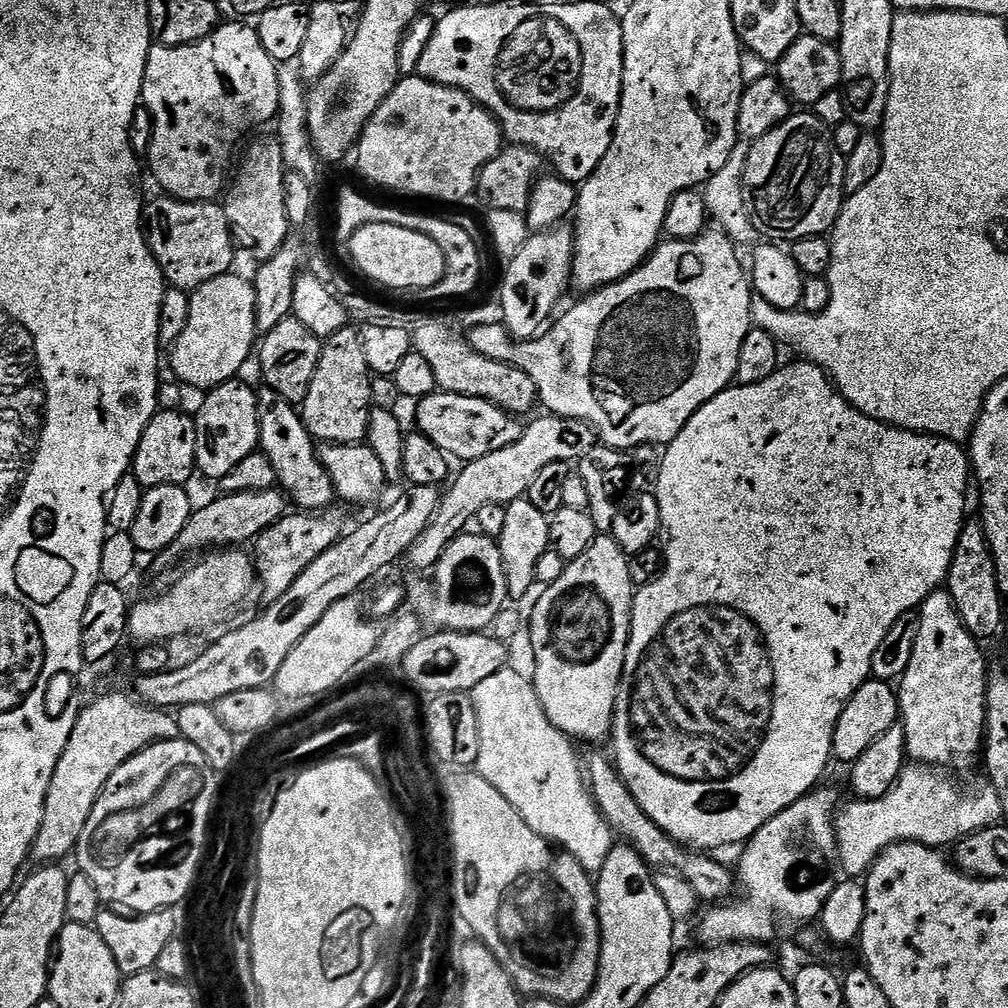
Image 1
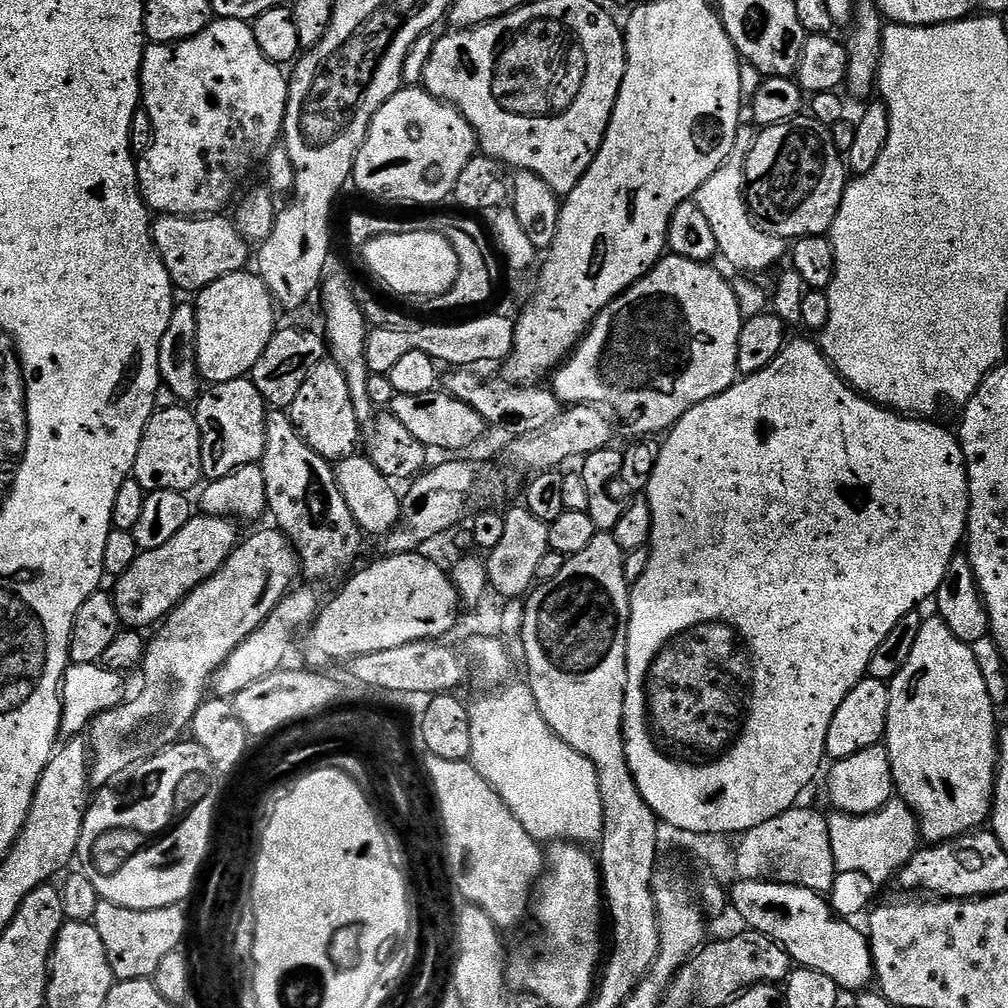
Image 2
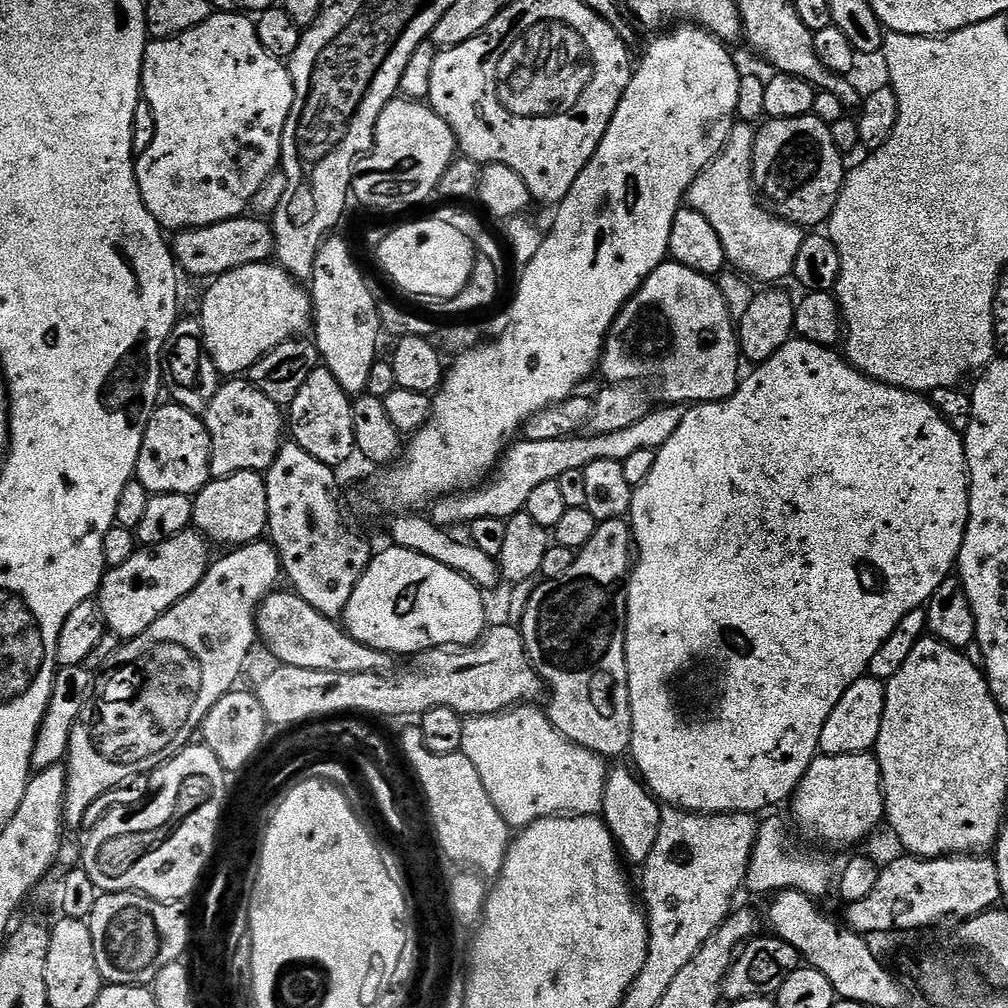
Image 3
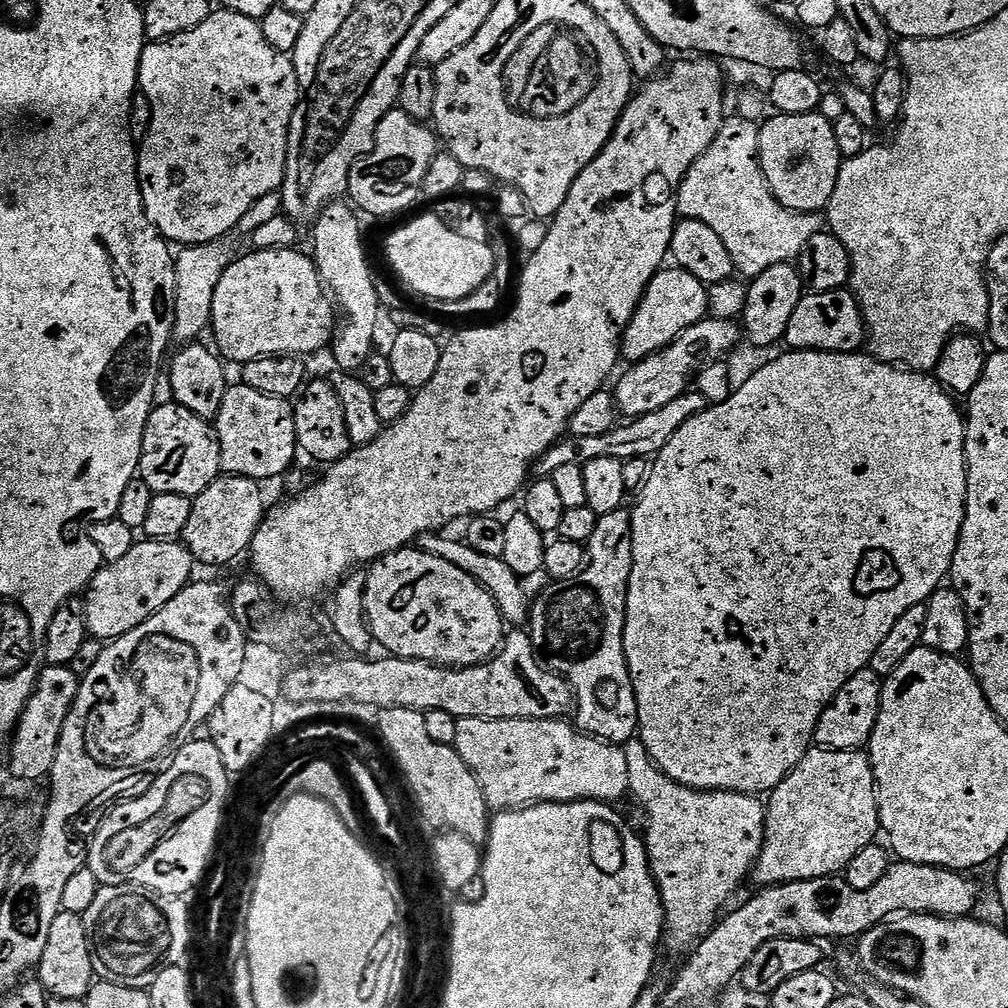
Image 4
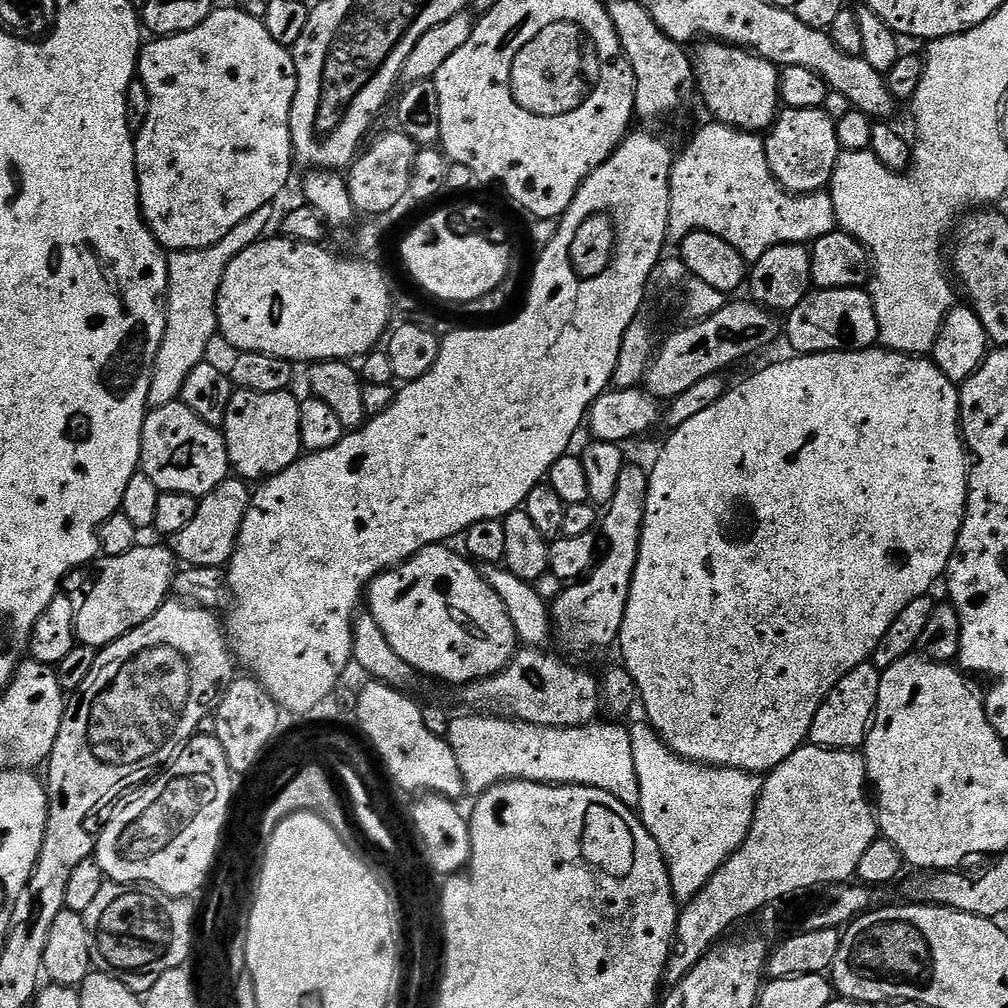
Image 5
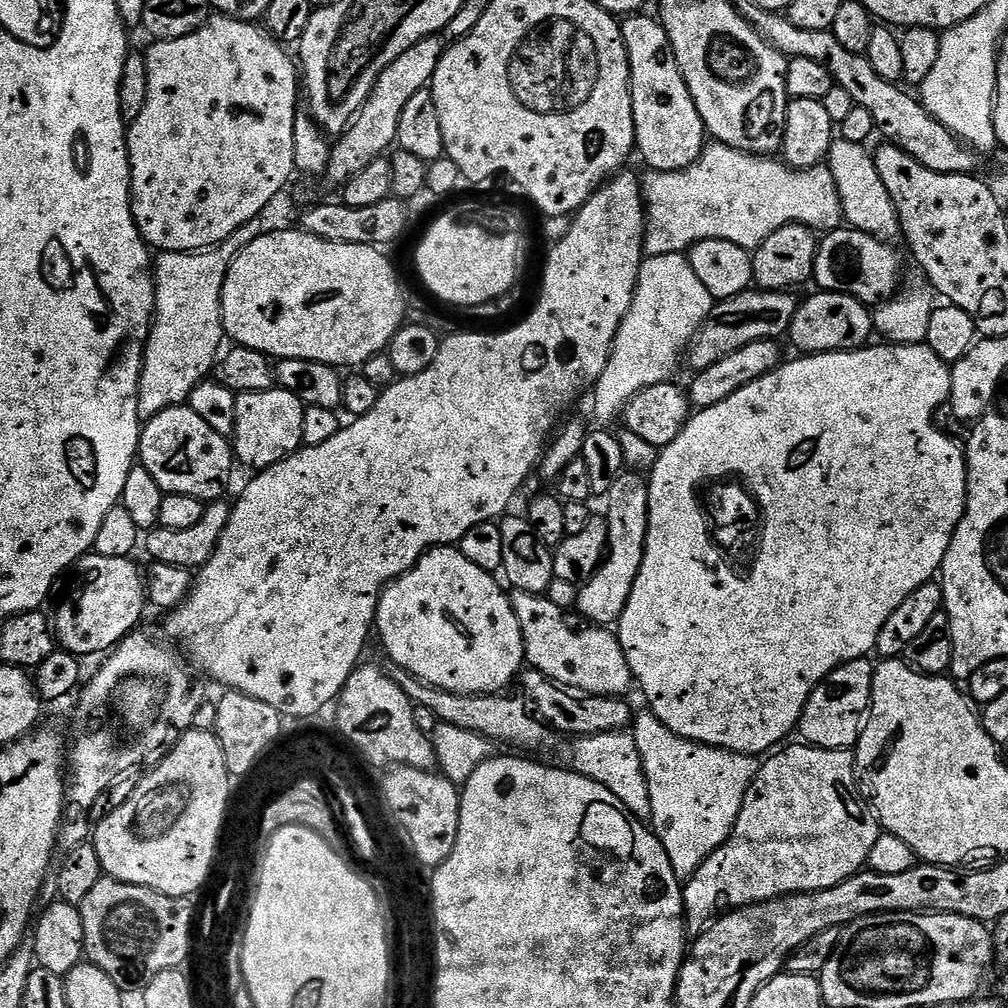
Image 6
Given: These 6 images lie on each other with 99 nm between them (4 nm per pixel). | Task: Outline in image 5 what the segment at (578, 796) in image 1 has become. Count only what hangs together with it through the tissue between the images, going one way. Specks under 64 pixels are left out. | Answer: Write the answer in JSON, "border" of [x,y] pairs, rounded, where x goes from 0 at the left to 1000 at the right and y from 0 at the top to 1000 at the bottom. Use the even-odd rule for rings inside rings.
{"border":[[[449,709],[445,713],[442,733],[450,744],[450,752],[454,752],[454,764],[465,787],[478,787],[499,774],[576,778],[613,792],[613,796],[625,803],[634,803],[635,789],[627,759],[625,725],[615,716],[588,716],[576,722],[539,722],[511,712],[460,709],[464,710]]]}

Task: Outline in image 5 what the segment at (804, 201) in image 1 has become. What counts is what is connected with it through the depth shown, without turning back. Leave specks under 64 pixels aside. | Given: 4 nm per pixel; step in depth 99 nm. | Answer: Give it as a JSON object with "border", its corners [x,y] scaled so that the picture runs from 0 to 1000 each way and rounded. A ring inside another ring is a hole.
{"border":[[[816,106],[801,107],[778,107],[766,120],[766,126],[761,128],[757,136],[758,153],[760,161],[766,170],[766,176],[774,183],[775,187],[783,192],[797,192],[799,190],[813,190],[820,188],[825,182],[825,174],[833,160],[835,148],[829,133],[829,119],[822,115]]]}

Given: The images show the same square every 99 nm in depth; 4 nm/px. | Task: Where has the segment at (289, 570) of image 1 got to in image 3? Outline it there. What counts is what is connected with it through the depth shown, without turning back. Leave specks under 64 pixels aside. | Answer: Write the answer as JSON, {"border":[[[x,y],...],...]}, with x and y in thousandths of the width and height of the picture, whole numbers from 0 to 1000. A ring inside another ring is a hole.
{"border":[[[266,538],[243,540],[223,549],[219,556],[211,555],[207,559],[200,577],[196,577],[185,593],[161,609],[161,613],[157,613],[157,617],[153,617],[140,631],[120,638],[113,652],[114,658],[135,659],[136,665],[143,670],[131,694],[95,694],[92,698],[90,695],[89,705],[83,705],[73,716],[65,751],[67,779],[63,809],[68,814],[81,813],[87,801],[94,794],[101,793],[110,782],[125,777],[130,770],[149,768],[163,758],[164,751],[184,741],[191,733],[190,725],[193,722],[195,725],[204,708],[212,704],[212,696],[231,686],[235,682],[234,674],[243,670],[250,642],[256,639],[255,603],[280,575],[278,552]]]}

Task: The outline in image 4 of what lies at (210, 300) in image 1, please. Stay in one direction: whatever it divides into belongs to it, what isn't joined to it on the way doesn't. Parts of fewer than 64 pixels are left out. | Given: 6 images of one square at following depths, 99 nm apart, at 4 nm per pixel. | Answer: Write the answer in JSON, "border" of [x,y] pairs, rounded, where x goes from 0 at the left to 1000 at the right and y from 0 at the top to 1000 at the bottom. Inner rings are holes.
{"border":[[[259,246],[247,249],[247,254],[231,257],[230,263],[220,272],[216,280],[216,288],[212,288],[212,300],[210,301],[210,320],[208,322],[209,332],[214,332],[212,345],[223,358],[231,357],[235,363],[246,361],[261,353],[293,353],[295,355],[306,355],[309,349],[317,349],[326,344],[330,339],[331,330],[335,325],[335,310],[331,305],[331,298],[323,289],[321,282],[317,279],[316,268],[309,253],[301,254],[294,246]]]}

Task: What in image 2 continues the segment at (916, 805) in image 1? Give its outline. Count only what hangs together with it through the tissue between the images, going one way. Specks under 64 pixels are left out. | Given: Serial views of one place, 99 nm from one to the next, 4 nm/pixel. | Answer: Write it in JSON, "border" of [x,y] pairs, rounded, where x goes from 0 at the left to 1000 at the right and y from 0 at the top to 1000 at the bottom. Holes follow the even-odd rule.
{"border":[[[892,792],[882,794],[879,800],[858,810],[826,805],[820,813],[830,865],[859,867],[859,871],[871,879],[877,879],[884,869],[886,872],[915,837],[915,822],[910,809],[898,794]]]}

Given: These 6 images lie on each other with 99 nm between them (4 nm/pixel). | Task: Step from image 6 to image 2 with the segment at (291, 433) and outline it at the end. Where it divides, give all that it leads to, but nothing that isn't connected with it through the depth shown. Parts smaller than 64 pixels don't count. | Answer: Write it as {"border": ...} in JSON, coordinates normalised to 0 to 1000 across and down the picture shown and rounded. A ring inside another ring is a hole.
{"border":[[[249,376],[229,377],[228,379],[209,382],[193,398],[192,408],[200,435],[200,469],[206,476],[215,476],[240,462],[261,457],[266,409],[256,383],[252,383]]]}

